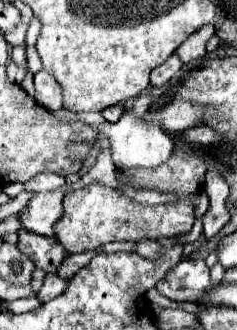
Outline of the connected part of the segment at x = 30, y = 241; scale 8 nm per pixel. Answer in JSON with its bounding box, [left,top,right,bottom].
[18,229,64,273]

